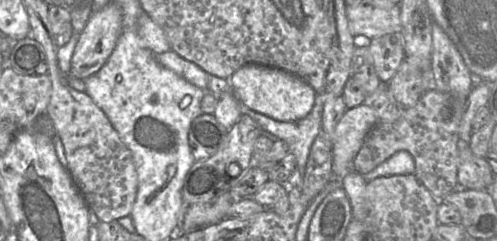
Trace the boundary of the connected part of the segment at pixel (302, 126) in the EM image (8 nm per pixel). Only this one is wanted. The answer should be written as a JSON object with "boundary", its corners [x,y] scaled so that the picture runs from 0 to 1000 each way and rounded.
{"boundary":[[[656,382],[636,386],[634,427],[624,469],[616,485],[604,498],[579,502],[579,506],[557,502],[531,473],[505,456],[503,448],[499,448],[487,427],[483,436],[487,477],[499,477],[507,485],[523,523],[523,531],[529,544],[533,544],[531,552],[545,556],[551,568],[551,577],[563,577],[577,589],[584,631],[596,656],[598,701],[610,722],[610,751],[612,751],[612,714],[614,714],[626,606],[636,564],[644,552],[648,531],[648,469],[652,452],[654,402],[656,402]]]}

